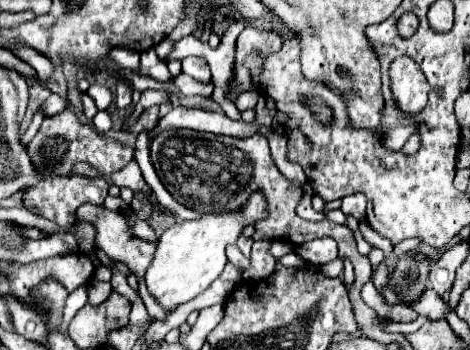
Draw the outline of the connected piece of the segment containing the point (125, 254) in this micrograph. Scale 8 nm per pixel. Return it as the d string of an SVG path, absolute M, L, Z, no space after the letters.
M84 204L82 208L78 208L78 218L90 220L96 226L98 248L104 250L108 258L122 260L136 276L144 278L154 254L154 244L134 238L120 212L106 210L94 204Z

